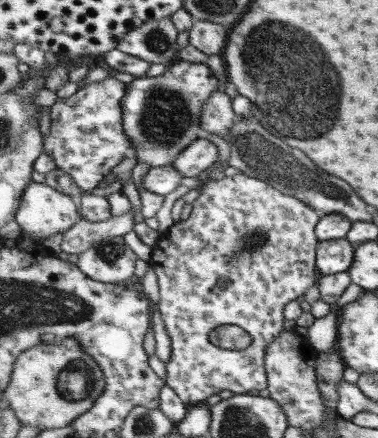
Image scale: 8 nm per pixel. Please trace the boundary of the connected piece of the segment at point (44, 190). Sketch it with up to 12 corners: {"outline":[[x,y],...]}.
{"outline":[[31,182],[16,222],[21,235],[64,236],[80,222],[78,200]]}

